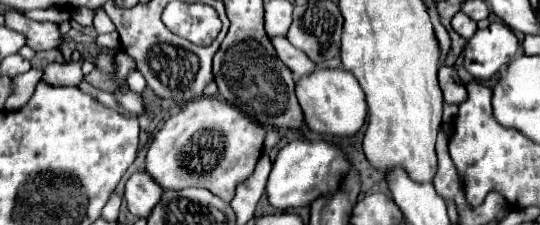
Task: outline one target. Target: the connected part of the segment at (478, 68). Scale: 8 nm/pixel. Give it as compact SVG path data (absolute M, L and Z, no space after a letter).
M492 22L468 40L464 48L464 68L474 78L492 78L518 56L518 46L520 42L512 28L502 22Z

